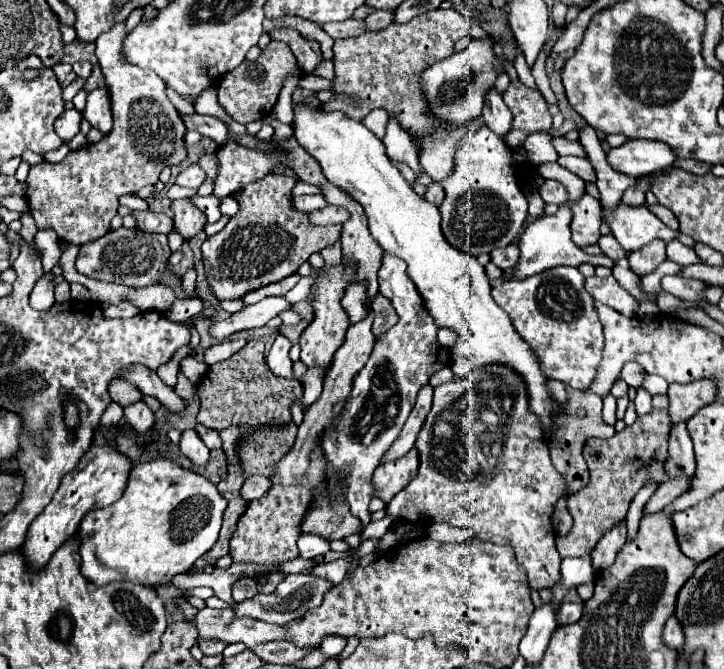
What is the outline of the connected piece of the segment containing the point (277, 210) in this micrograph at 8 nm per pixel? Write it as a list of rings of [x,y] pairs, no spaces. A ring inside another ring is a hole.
[[[269,173],[261,181],[249,183],[243,187],[241,197],[237,197],[241,209],[231,221],[225,225],[223,231],[219,231],[213,237],[207,237],[205,249],[203,249],[203,263],[205,263],[205,275],[209,279],[209,285],[213,289],[213,295],[217,299],[241,299],[243,295],[265,287],[269,283],[281,281],[289,275],[293,275],[301,263],[309,259],[315,251],[325,249],[331,245],[331,241],[337,241],[341,235],[341,225],[327,225],[327,227],[311,227],[307,223],[307,215],[291,209],[291,189],[295,185],[295,179],[283,175],[283,173]]]

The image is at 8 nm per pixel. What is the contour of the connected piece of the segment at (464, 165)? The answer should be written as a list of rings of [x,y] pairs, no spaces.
[[[481,123],[479,131],[463,137],[455,147],[455,167],[447,179],[439,181],[445,191],[445,201],[439,207],[441,213],[441,231],[445,239],[473,257],[479,253],[491,253],[497,247],[509,245],[517,233],[521,231],[527,217],[527,197],[521,187],[521,171],[517,171],[517,163],[513,159],[513,151],[505,145],[505,141],[495,135],[485,123]]]

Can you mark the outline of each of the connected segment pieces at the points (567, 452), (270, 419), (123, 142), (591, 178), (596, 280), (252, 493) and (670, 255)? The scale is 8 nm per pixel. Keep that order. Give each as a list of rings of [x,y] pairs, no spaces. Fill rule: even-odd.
[[[549,381],[547,389],[551,391],[551,397],[559,405],[559,415],[553,421],[551,429],[551,441],[549,441],[549,451],[551,459],[557,467],[559,473],[565,475],[567,479],[567,495],[583,489],[589,481],[589,471],[585,465],[585,459],[581,457],[581,447],[589,437],[611,437],[615,435],[615,427],[607,425],[601,417],[601,397],[591,393],[591,391],[577,391],[573,387],[567,387],[561,381]]]
[[[247,341],[235,355],[225,361],[219,361],[209,367],[209,371],[199,381],[201,395],[201,411],[197,421],[205,427],[217,429],[223,439],[223,449],[227,455],[235,455],[235,439],[247,427],[257,425],[283,425],[291,421],[291,401],[303,395],[303,387],[299,381],[285,381],[275,377],[263,357],[261,341]]]
[[[125,21],[115,23],[111,31],[105,31],[105,35],[99,35],[95,39],[95,55],[99,59],[101,71],[105,75],[107,89],[111,93],[111,107],[113,107],[113,129],[109,135],[105,135],[99,143],[85,145],[77,151],[71,151],[61,163],[39,163],[31,167],[27,183],[29,183],[29,211],[37,223],[39,229],[53,229],[63,243],[83,245],[87,241],[95,241],[103,237],[109,231],[111,219],[117,215],[119,197],[131,195],[139,191],[145,185],[153,185],[159,179],[159,173],[165,165],[177,165],[185,159],[185,125],[179,117],[179,111],[171,105],[171,101],[165,97],[165,83],[155,75],[153,71],[135,67],[123,59],[123,39],[127,37]]]
[[[559,157],[557,161],[561,167],[569,169],[571,173],[579,175],[587,183],[595,183],[595,169],[589,163],[589,159],[579,159],[579,157]]]
[[[597,275],[587,277],[587,279],[585,279],[585,289],[587,289],[587,293],[591,293],[597,301],[613,307],[613,309],[619,311],[621,315],[625,315],[625,317],[635,317],[635,311],[637,311],[637,307],[639,307],[637,299],[631,297],[631,293],[625,291],[625,289],[617,283],[617,279],[615,279],[613,275],[611,275],[611,277],[605,277],[605,279],[601,279],[601,277],[597,277]]]
[[[249,477],[241,487],[241,495],[245,501],[253,501],[253,499],[261,497],[269,487],[271,487],[271,483],[267,477]]]
[[[671,241],[666,244],[667,258],[679,265],[691,265],[698,262],[699,257],[691,249],[691,247],[685,247],[683,243],[679,241]]]

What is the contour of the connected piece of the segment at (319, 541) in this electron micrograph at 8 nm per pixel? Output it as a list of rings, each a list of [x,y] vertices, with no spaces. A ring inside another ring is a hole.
[[[303,533],[299,537],[299,551],[303,559],[313,559],[319,555],[325,555],[329,551],[329,539],[323,539],[321,535]]]

